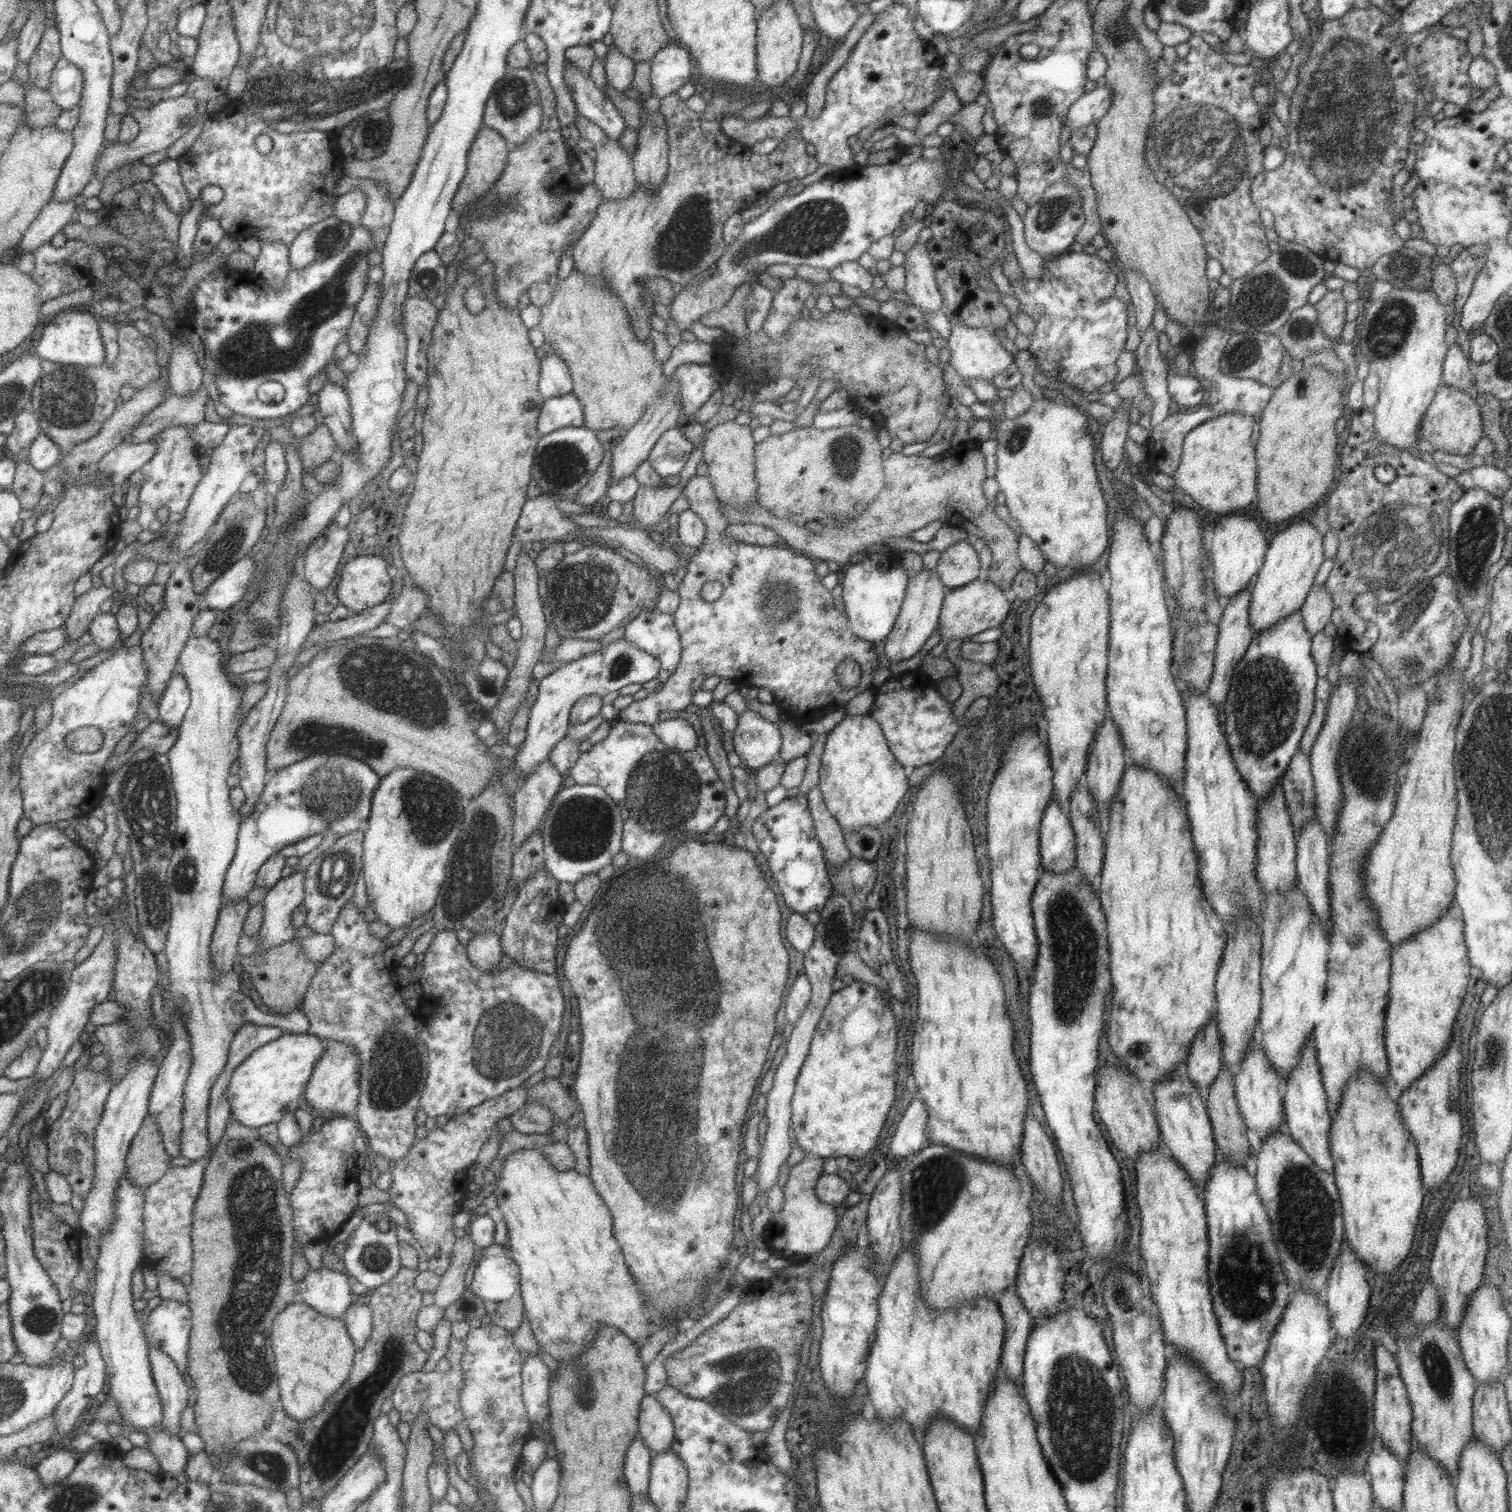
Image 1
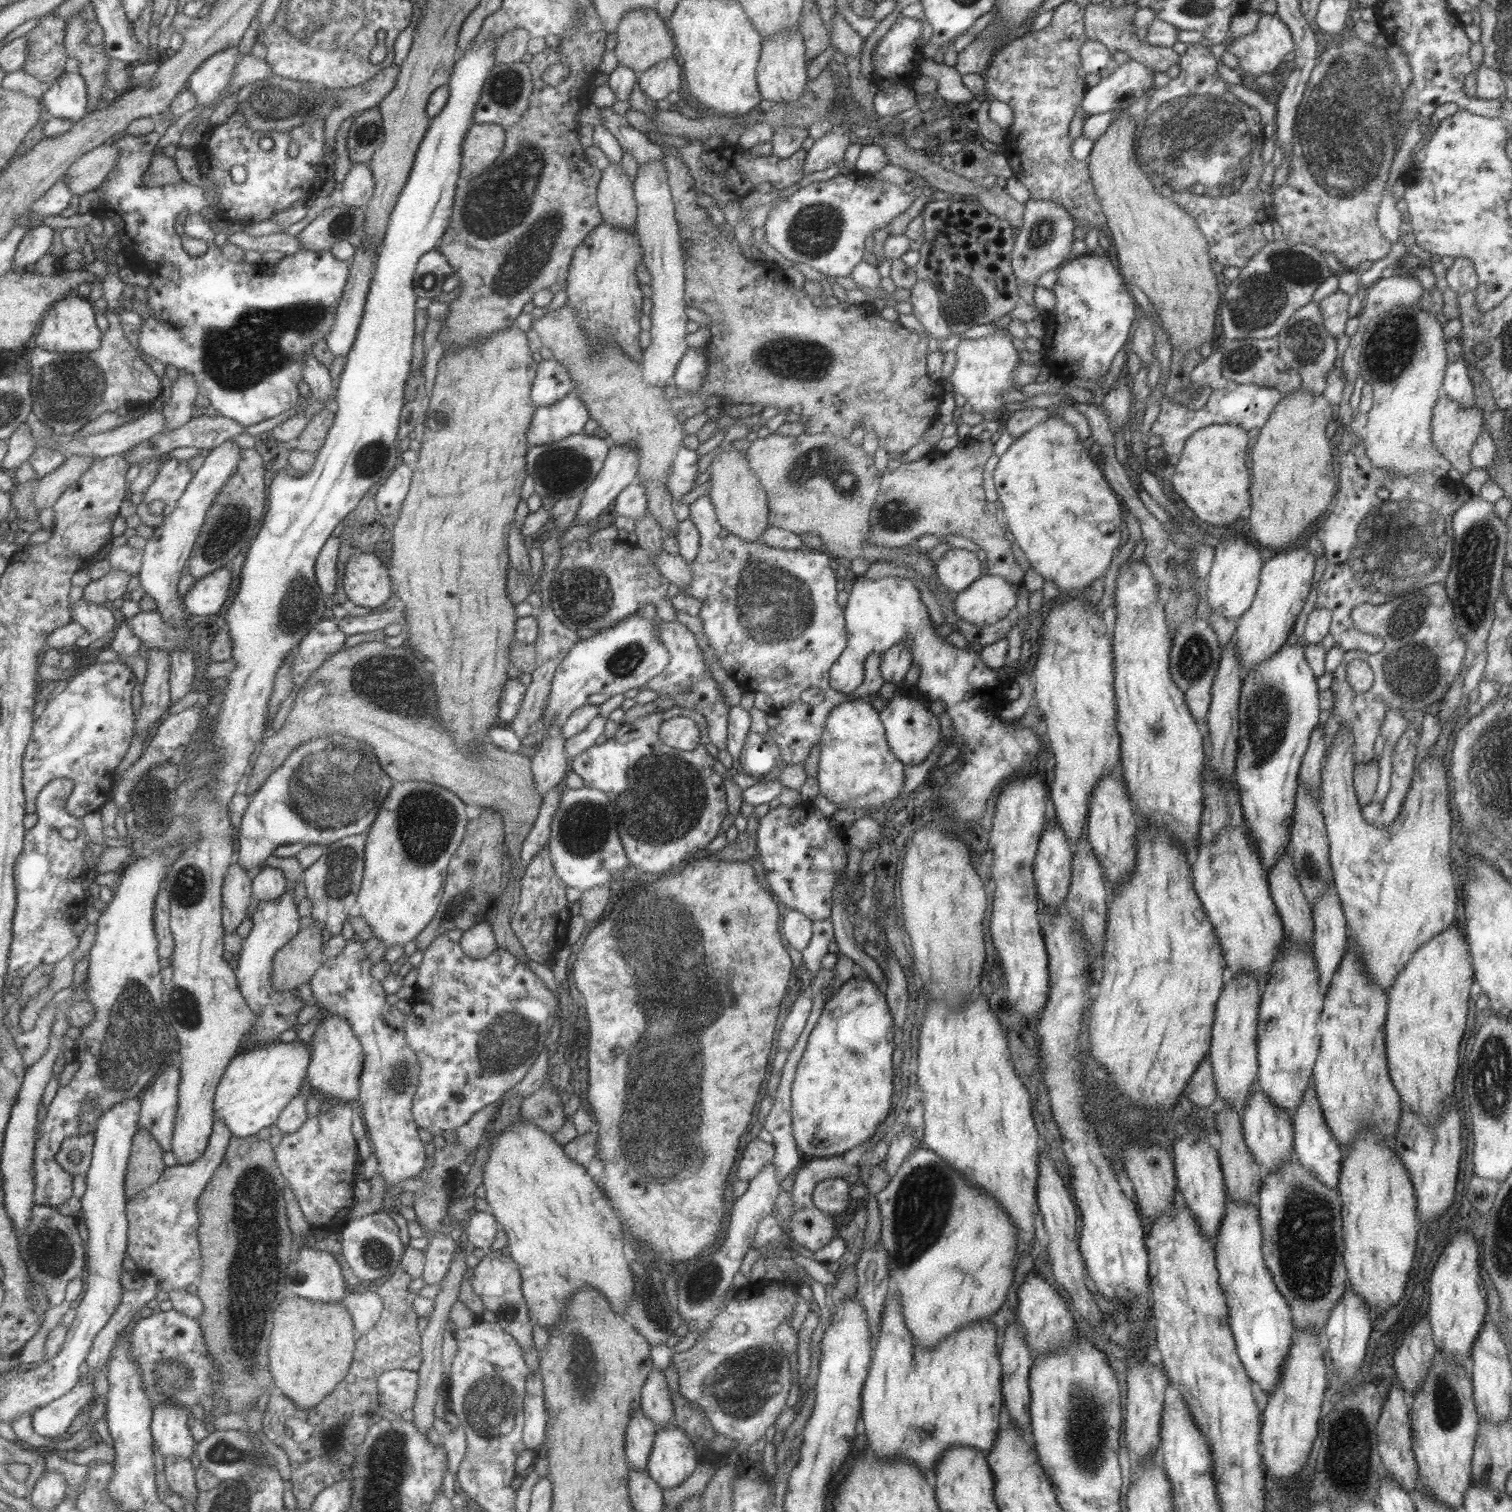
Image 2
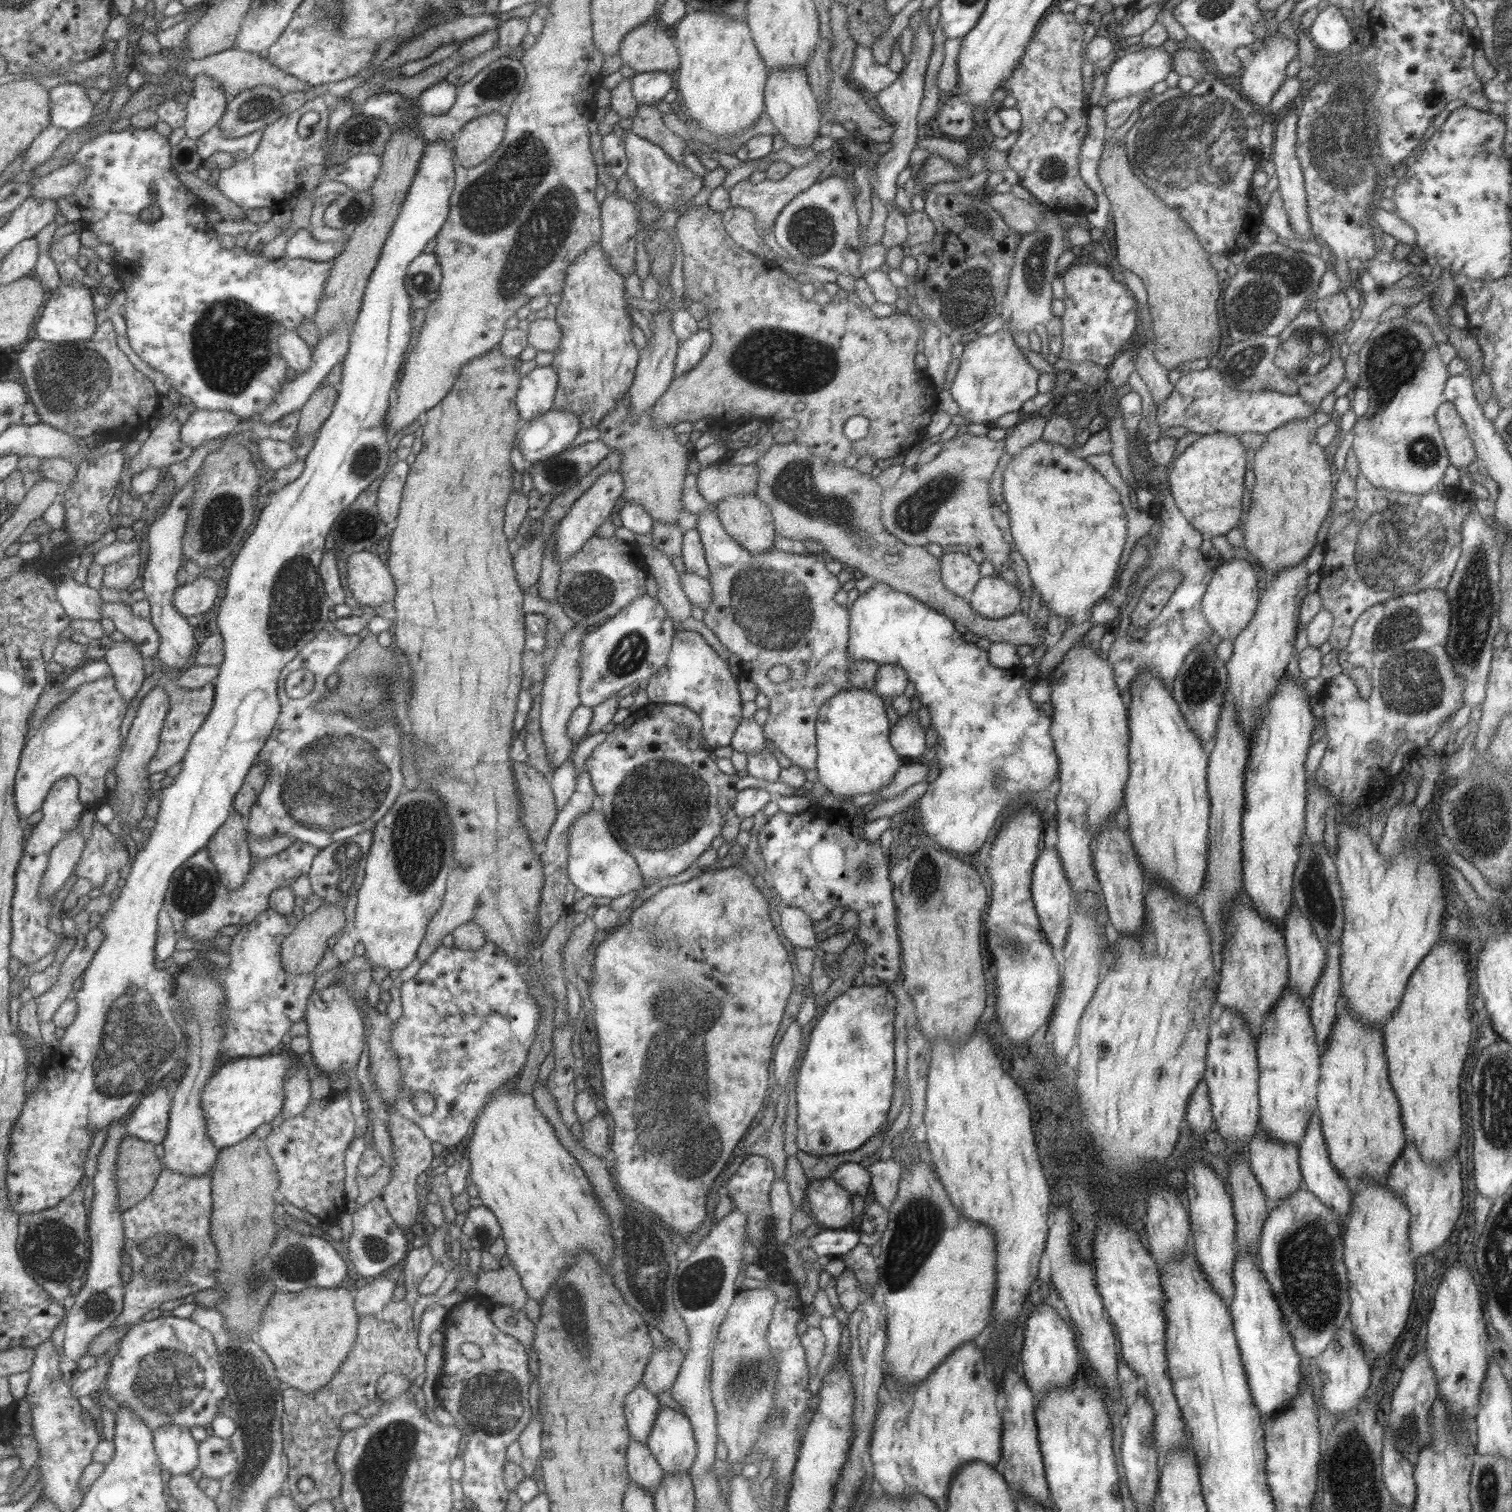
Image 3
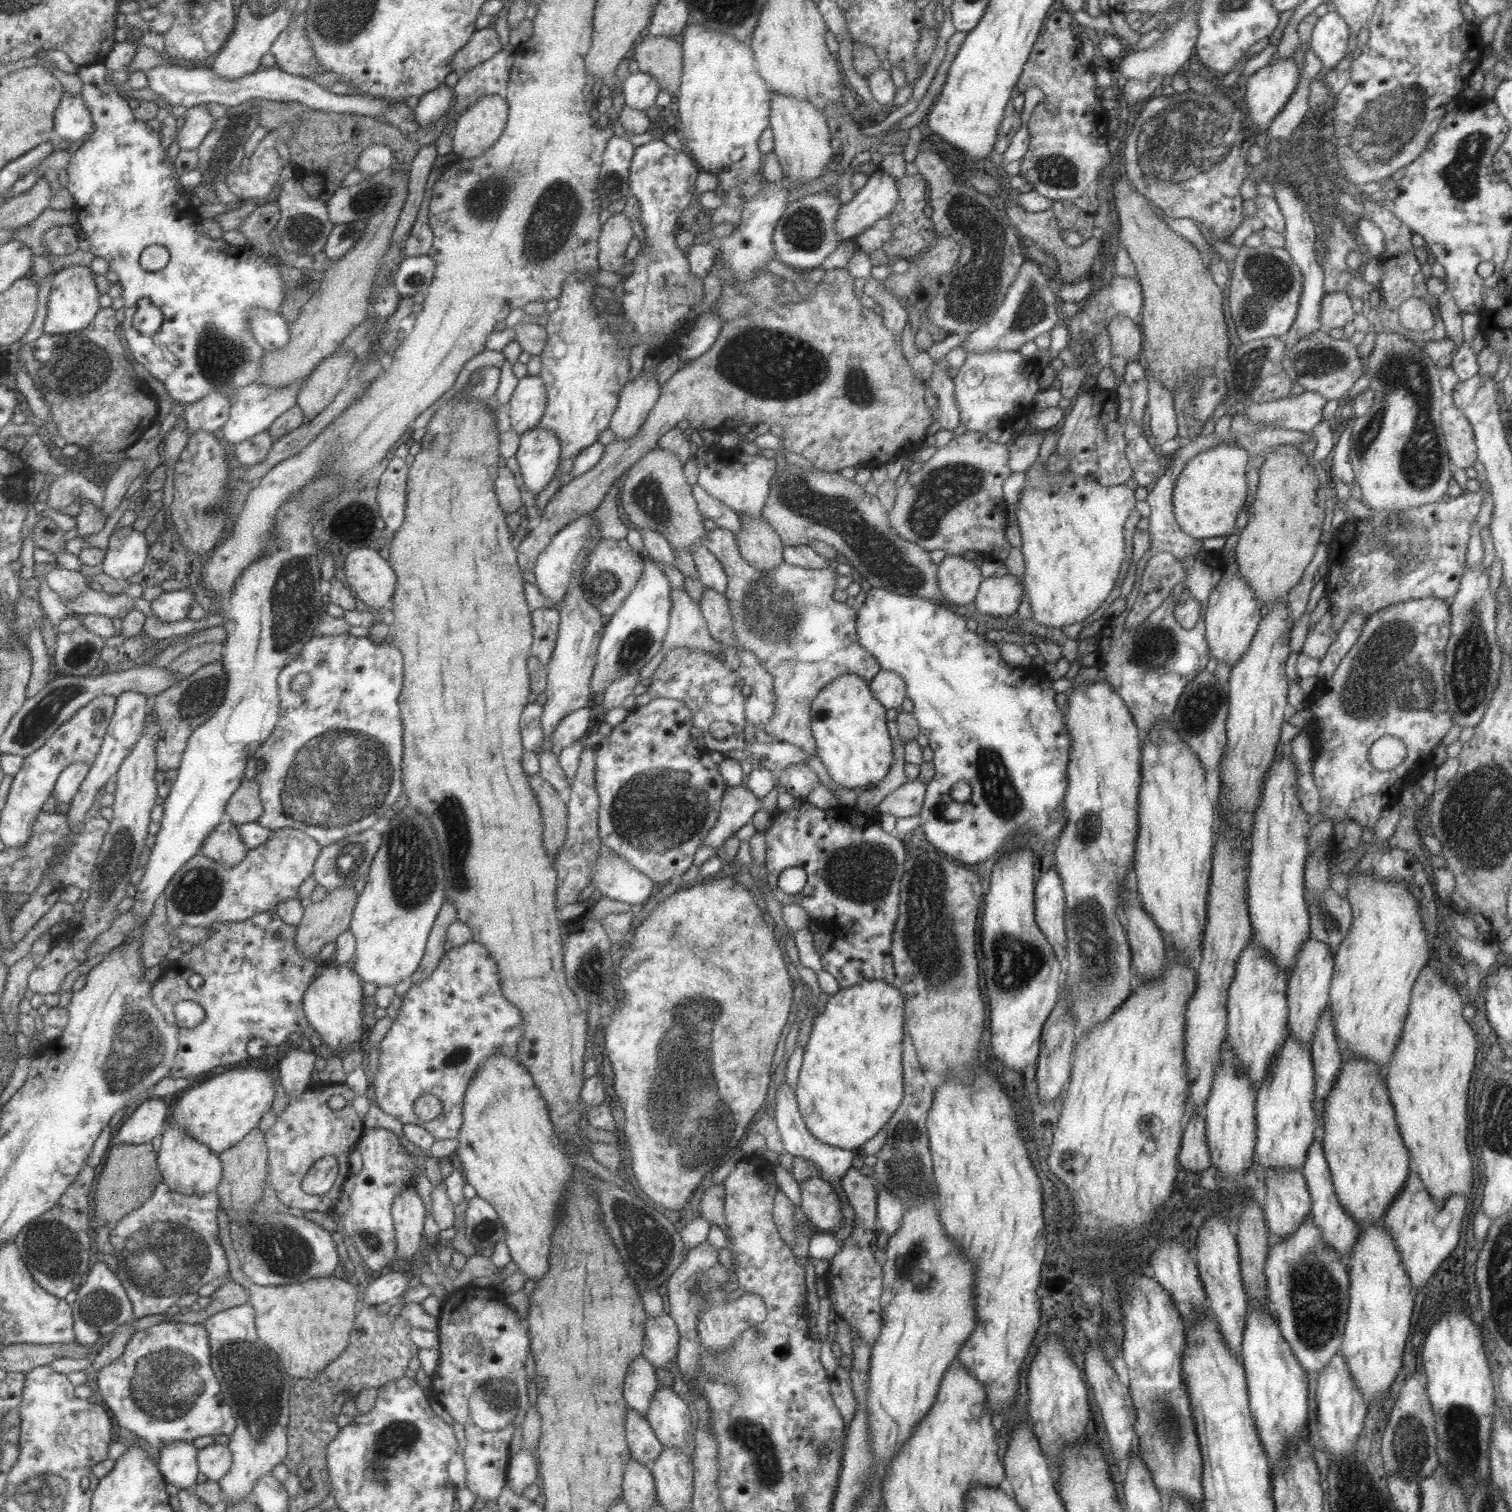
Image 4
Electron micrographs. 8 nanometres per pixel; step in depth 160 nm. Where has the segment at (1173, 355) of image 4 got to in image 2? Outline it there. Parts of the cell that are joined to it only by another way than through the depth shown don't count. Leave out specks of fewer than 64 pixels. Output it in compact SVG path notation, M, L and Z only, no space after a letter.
M1126 109L1114 111L1114 117L1105 132L1097 137L1089 151L1087 170L1094 187L1095 197L1101 205L1104 221L1111 231L1116 249L1118 270L1128 286L1137 286L1155 307L1157 316L1163 323L1169 342L1178 351L1199 350L1203 342L1211 343L1211 333L1215 328L1215 311L1220 304L1215 273L1211 271L1208 246L1194 219L1173 202L1155 192L1149 178L1135 160L1133 145L1134 120Z

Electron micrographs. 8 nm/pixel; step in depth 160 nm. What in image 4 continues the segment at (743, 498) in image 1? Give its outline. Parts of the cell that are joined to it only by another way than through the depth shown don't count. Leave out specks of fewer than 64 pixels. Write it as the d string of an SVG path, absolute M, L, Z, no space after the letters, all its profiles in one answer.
M749 515L739 516L740 527L734 534L736 545L743 560L746 560L759 572L767 572L776 567L782 560L782 548L778 534L767 524L763 517L752 519Z

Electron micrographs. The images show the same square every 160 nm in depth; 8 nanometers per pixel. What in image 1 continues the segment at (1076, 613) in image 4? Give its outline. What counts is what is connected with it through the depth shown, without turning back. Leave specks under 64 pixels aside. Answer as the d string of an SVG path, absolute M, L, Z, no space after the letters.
M1047 397L1033 399L1032 403L1025 412L1012 419L1005 419L1001 416L994 419L993 429L995 430L995 443L997 443L996 456L996 473L995 480L998 482L999 491L1004 494L1005 502L1010 516L1019 524L1021 532L1025 533L1041 550L1045 562L1052 562L1055 568L1060 570L1063 566L1074 568L1075 572L1087 570L1091 568L1093 562L1097 561L1103 550L1107 548L1107 540L1109 540L1109 526L1105 523L1105 499L1101 494L1101 487L1095 475L1095 467L1093 467L1093 446L1091 435L1087 429L1087 417L1075 405L1067 405L1057 403Z

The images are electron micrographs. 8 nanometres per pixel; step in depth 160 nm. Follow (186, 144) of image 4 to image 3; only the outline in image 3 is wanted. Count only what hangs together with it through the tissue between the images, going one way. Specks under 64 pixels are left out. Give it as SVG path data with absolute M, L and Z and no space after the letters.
M199 75L188 81L194 82L194 89L186 103L188 117L185 129L191 138L197 139L213 126L219 126L230 101L222 84L212 76Z

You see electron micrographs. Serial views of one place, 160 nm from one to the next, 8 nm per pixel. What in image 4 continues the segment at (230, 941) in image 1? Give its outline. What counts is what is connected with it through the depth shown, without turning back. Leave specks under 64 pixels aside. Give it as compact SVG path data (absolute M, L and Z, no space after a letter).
M225 819L209 835L201 852L227 868L235 868L245 860L249 849L241 836L240 825Z

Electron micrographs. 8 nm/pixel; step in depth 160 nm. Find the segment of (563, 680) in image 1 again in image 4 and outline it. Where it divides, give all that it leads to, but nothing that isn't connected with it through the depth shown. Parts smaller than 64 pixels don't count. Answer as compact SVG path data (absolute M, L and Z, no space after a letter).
M643 554L643 560L643 572L633 590L604 625L601 640L597 646L597 660L590 678L591 699L604 693L613 681L629 673L637 673L661 651L671 606L670 584L667 582L663 569L654 564L648 555Z

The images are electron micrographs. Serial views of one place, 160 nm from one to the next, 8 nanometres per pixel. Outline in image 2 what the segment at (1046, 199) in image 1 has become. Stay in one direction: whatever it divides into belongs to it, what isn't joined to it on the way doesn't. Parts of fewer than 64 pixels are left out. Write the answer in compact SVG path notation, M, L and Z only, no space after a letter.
M1029 199L1023 207L1023 224L1015 231L1010 265L1017 279L1035 287L1035 281L1041 274L1047 270L1055 270L1072 257L1074 223L1061 204L1049 200Z

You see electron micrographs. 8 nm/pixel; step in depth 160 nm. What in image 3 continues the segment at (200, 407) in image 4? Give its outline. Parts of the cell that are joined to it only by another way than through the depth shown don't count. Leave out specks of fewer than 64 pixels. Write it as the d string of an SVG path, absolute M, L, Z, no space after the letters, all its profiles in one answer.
M197 408L182 426L182 442L193 449L219 438L225 438L237 424L240 416L230 410Z

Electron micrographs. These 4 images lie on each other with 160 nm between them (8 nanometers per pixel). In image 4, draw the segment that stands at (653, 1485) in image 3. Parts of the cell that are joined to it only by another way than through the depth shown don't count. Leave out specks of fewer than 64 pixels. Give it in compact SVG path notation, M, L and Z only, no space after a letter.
M631 1409L627 1412L624 1429L630 1458L639 1464L649 1466L662 1451L662 1444L653 1434L645 1418Z

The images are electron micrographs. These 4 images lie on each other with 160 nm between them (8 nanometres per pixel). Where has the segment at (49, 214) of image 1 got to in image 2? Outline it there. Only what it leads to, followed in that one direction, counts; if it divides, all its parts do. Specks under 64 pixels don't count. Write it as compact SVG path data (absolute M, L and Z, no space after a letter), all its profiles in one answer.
M49 226L37 227L31 230L19 246L14 260L13 270L30 270L51 248L55 229Z

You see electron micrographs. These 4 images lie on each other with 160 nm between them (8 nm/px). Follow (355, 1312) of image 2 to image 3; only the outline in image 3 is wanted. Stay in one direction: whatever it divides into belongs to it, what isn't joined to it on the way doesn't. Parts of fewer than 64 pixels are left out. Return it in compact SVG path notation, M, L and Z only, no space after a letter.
M381 1277L358 1289L353 1289L355 1312L358 1316L379 1312L389 1302L397 1285L395 1281Z

